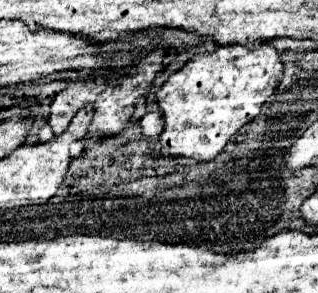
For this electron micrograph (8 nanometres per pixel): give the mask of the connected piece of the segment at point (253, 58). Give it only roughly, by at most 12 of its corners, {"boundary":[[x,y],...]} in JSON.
{"boundary":[[268,44],[216,46],[156,94],[162,156],[214,160],[282,80]]}

